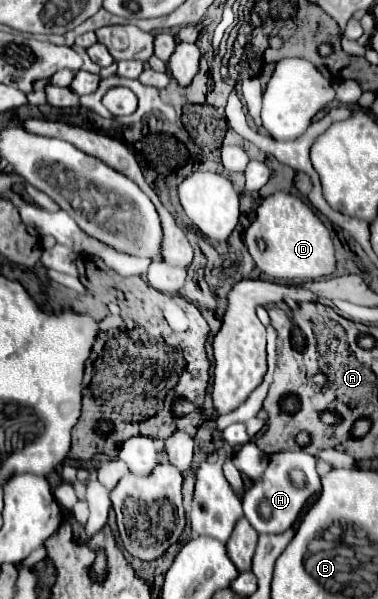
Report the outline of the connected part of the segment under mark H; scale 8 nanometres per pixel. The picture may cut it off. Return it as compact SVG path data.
M281 452L271 456L265 474L253 482L249 490L245 490L243 514L259 534L281 534L293 526L305 500L319 490L321 480L315 472L315 458L305 452Z

